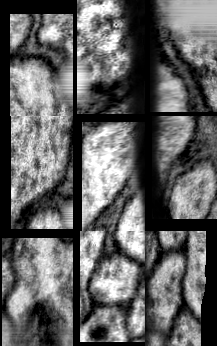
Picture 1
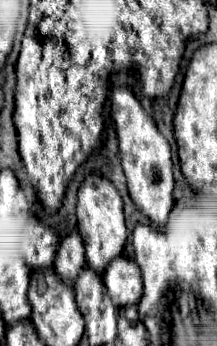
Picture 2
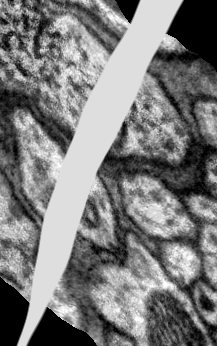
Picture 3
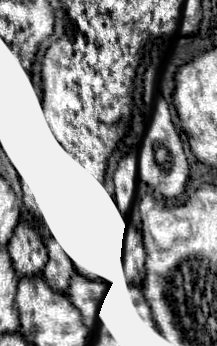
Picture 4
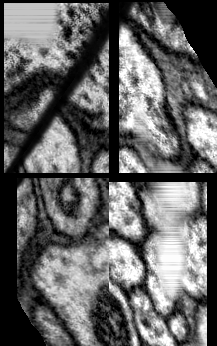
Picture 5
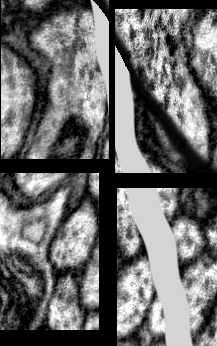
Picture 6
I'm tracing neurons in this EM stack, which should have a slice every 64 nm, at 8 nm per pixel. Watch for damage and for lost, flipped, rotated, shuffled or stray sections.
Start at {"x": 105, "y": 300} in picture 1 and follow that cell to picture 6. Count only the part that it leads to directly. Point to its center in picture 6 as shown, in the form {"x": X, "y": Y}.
{"x": 71, "y": 247}

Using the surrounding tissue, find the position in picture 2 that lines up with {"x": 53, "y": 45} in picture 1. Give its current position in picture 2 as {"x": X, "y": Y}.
{"x": 197, "y": 31}

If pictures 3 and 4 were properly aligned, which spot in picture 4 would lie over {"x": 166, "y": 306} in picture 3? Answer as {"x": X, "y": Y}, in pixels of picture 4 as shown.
{"x": 186, "y": 283}

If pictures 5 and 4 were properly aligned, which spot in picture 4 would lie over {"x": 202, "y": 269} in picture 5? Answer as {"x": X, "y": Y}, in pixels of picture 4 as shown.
{"x": 49, "y": 329}

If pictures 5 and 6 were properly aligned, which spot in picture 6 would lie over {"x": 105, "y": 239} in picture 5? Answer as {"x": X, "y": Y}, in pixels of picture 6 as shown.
{"x": 48, "y": 209}

